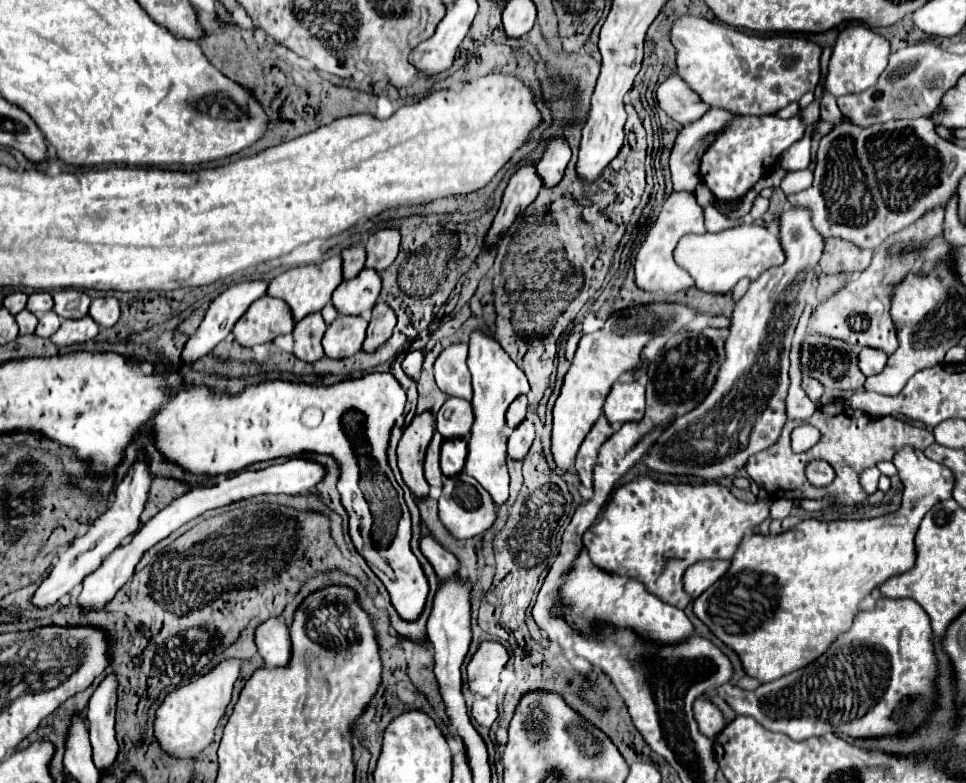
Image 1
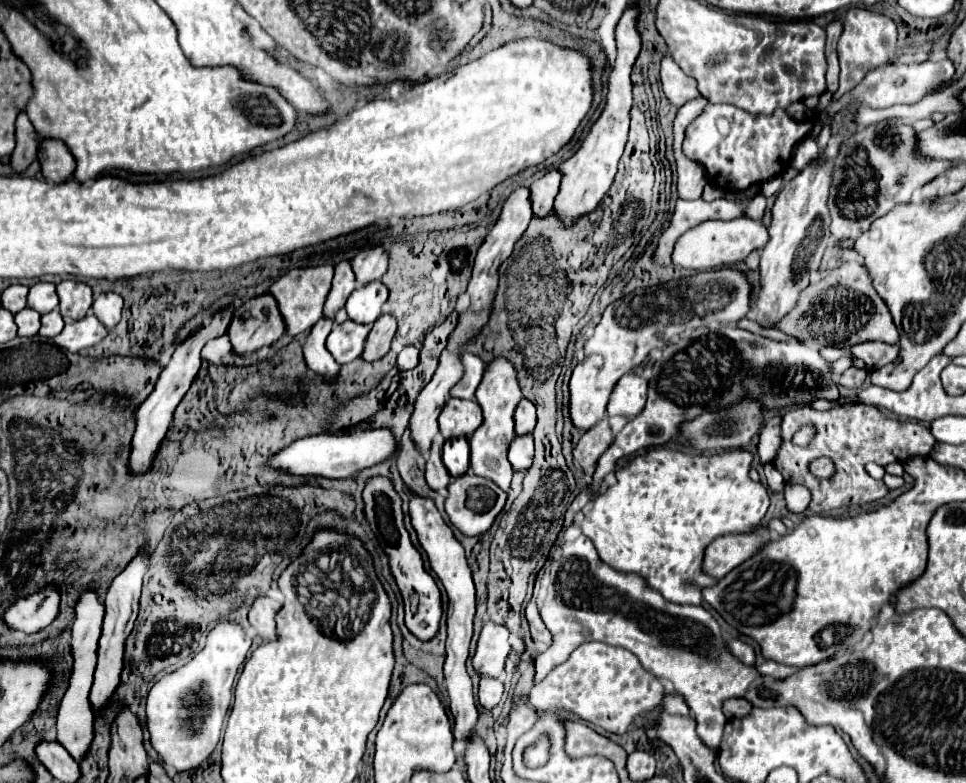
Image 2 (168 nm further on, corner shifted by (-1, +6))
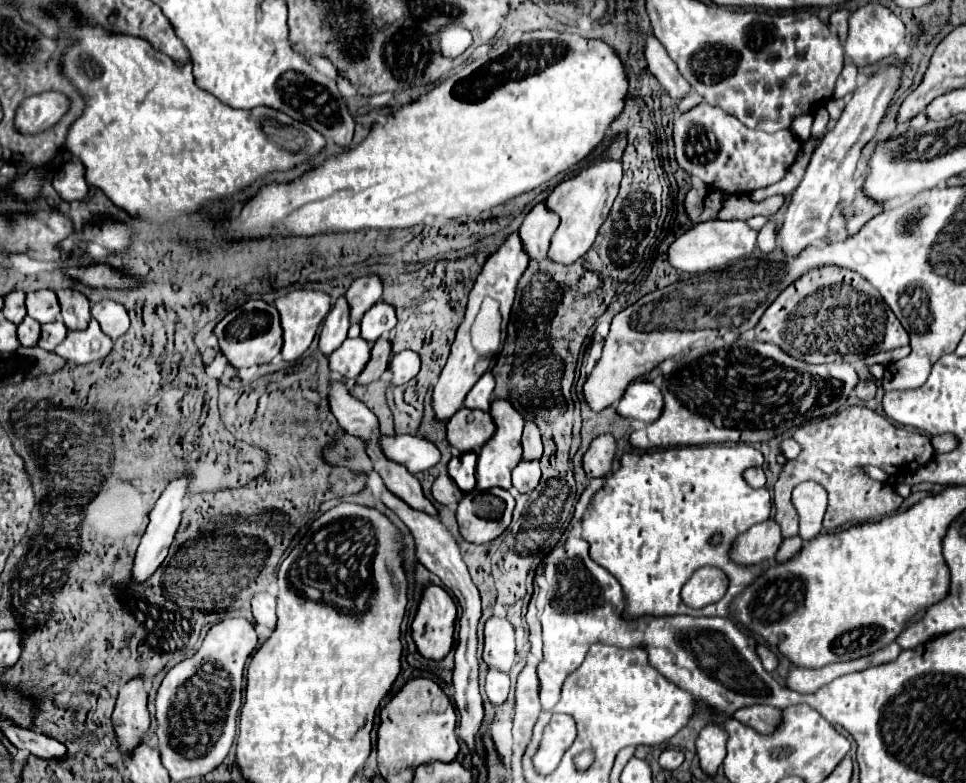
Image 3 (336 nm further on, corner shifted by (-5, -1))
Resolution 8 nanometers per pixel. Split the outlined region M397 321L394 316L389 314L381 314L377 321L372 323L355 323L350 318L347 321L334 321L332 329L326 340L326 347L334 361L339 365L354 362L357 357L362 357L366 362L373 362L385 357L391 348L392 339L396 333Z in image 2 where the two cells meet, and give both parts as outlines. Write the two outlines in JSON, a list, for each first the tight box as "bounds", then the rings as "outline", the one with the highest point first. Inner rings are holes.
[{"bounds":[362,314,397,362],"outline":[[[381,314],[372,324],[372,330],[366,338],[362,358],[366,362],[373,362],[385,357],[391,348],[392,339],[396,333],[397,321],[394,316]]]},{"bounds":[326,318,372,365],"outline":[[[350,318],[344,322],[334,321],[326,340],[326,347],[334,361],[344,365],[362,356],[366,338],[371,330],[372,323],[355,323]]]}]

